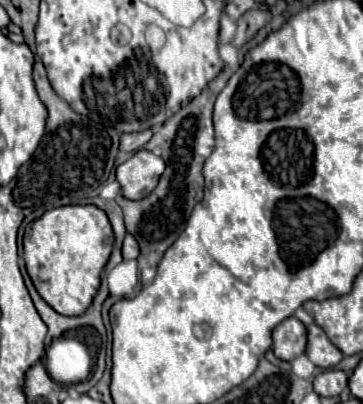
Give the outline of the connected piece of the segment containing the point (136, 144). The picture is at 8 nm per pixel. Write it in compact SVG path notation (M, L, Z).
M151 129L145 131L137 131L137 133L123 133L121 135L121 151L139 151L143 149L143 145L151 139Z

